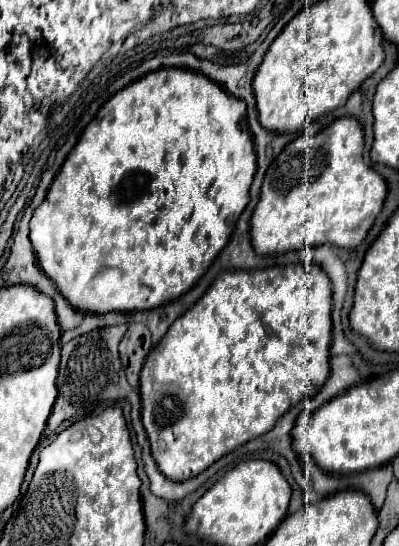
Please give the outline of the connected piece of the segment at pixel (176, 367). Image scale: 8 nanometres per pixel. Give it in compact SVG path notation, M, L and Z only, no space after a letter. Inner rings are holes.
M319 265L223 271L205 295L171 323L141 369L141 421L159 471L175 481L195 477L237 445L271 431L283 413L325 385L329 341L331 281Z

